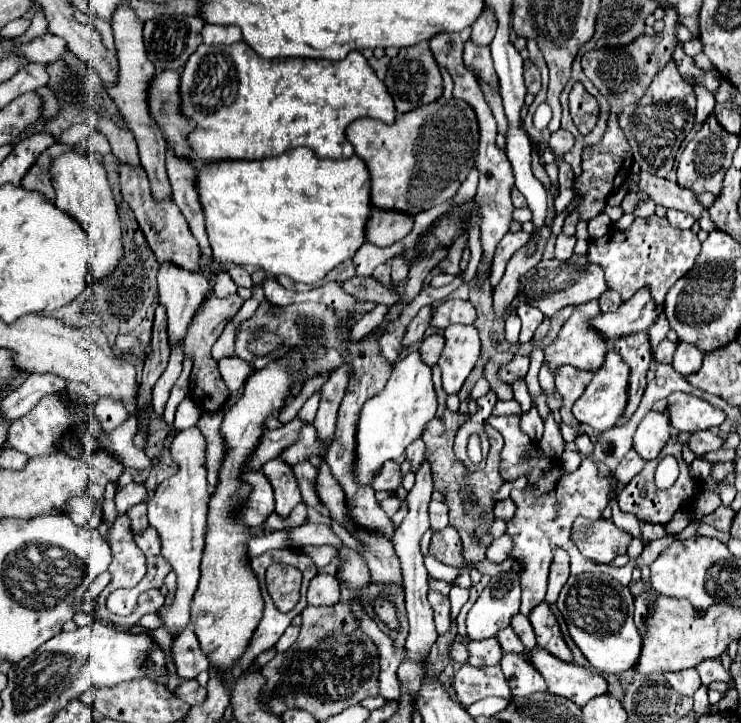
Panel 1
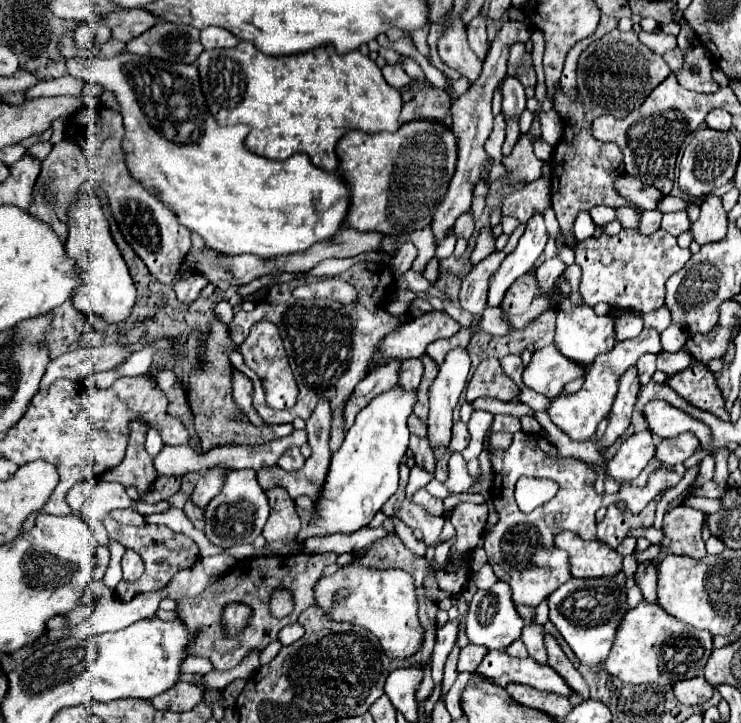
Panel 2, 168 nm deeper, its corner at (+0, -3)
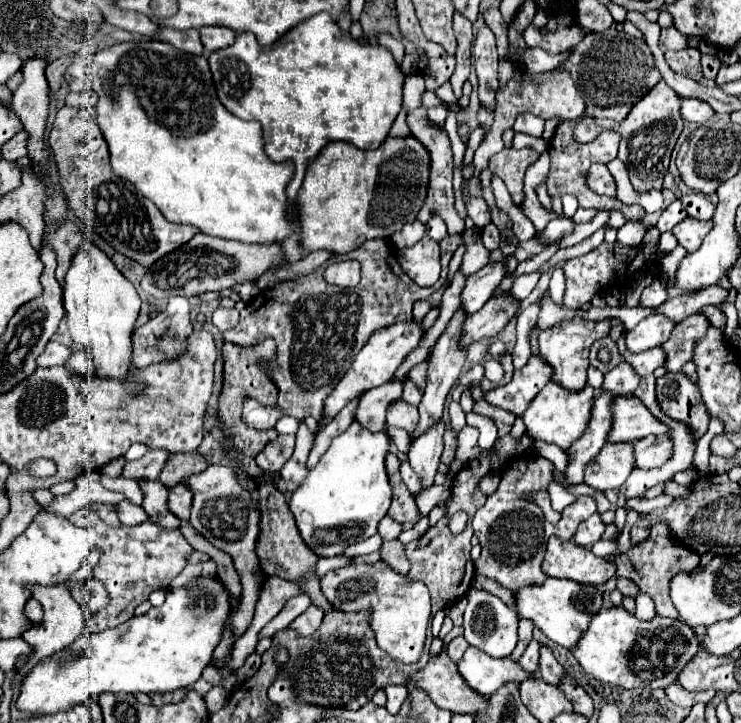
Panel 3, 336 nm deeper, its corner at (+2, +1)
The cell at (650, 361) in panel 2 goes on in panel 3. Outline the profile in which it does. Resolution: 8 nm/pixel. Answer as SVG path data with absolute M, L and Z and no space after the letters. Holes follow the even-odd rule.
M622 362L604 376L602 388L616 396L622 396L626 392L634 392L638 384L640 384L640 376L634 374L634 368L630 368L628 362Z

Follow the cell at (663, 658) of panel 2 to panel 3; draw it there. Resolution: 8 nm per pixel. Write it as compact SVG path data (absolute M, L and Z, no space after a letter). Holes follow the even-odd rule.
M610 606L602 608L590 622L588 630L584 632L582 640L574 646L572 654L582 664L584 672L600 682L614 684L620 688L666 688L678 680L678 672L686 668L686 664L698 654L702 648L702 642L694 634L694 630L684 624L682 620L672 620L664 616L654 616L652 620L638 620L634 614L630 614L626 608Z

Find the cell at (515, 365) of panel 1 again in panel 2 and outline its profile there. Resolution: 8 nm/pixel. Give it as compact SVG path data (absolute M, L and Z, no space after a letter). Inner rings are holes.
M490 430L486 432L484 448L486 452L492 452L490 462L494 470L494 496L492 504L498 514L498 522L494 526L484 526L484 550L488 554L488 564L492 566L498 580L510 584L512 600L514 604L526 604L526 606L538 606L544 598L550 596L560 584L570 580L568 576L568 556L564 552L556 550L552 544L554 536L562 530L576 532L582 540L594 538L596 534L596 510L608 508L618 498L626 500L632 514L640 514L644 506L662 490L672 488L680 482L680 476L674 470L656 470L644 488L636 488L630 484L622 484L622 492L618 496L610 494L596 494L592 486L588 486L590 480L596 478L596 474L576 458L562 458L546 438L532 436L526 432L514 434L514 442L508 450L490 450L488 442ZM520 476L550 476L560 484L558 494L548 500L546 504L538 506L530 514L520 512L516 500L514 500L514 486Z

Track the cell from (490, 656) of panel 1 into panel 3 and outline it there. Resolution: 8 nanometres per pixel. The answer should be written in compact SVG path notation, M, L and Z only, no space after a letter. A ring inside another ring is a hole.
M458 636L458 638L454 638L450 644L448 644L448 648L446 648L446 652L448 652L448 656L450 656L450 660L460 660L462 656L464 656L464 652L466 652L466 648L468 648L468 644L466 644L466 640L462 638L462 636Z

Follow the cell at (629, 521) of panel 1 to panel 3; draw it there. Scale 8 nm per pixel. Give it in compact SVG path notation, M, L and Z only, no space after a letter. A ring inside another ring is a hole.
M638 592L638 596L636 596L636 616L638 616L640 620L648 620L648 618L654 618L654 616L656 616L656 612L654 612L654 602L652 602L652 598L650 598L648 594L644 594L644 592Z

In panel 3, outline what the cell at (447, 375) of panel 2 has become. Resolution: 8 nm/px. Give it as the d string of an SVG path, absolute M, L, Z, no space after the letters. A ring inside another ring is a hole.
M440 418L434 426L430 426L422 436L418 436L414 440L414 444L408 452L410 466L422 478L422 484L426 488L430 488L434 484L436 468L440 464L440 456L444 450L444 440L442 440L444 432L446 432L446 424Z

